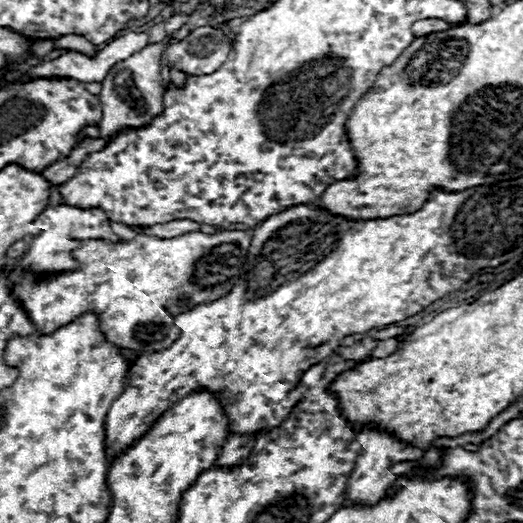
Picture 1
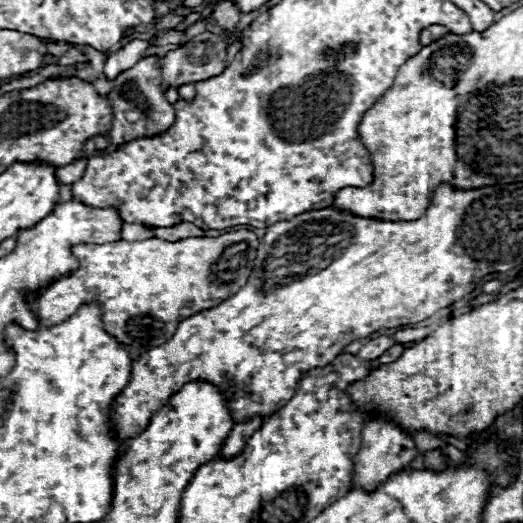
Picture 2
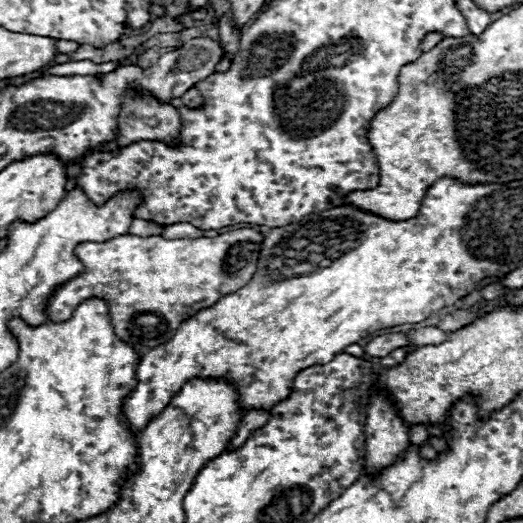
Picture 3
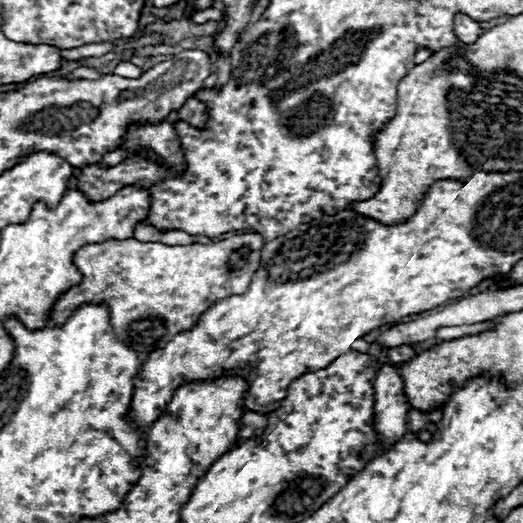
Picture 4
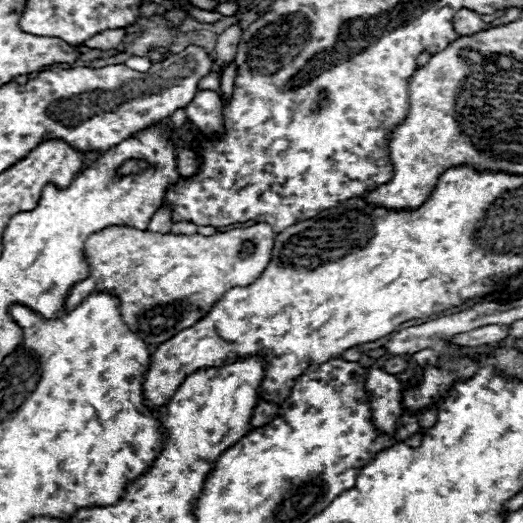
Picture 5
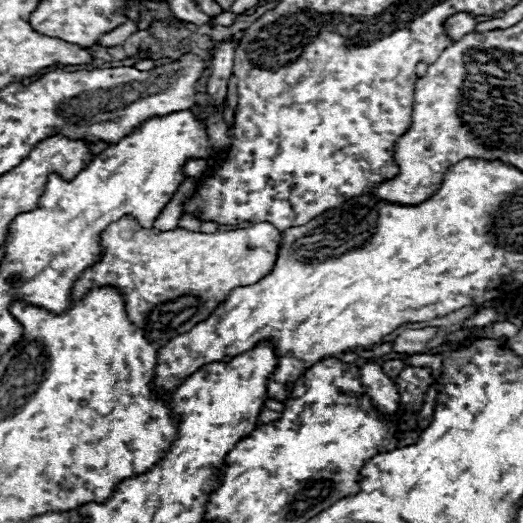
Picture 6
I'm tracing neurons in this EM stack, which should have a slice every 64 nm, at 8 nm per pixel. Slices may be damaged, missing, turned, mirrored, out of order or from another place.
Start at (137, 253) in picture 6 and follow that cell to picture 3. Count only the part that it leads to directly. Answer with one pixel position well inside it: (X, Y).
(152, 284)

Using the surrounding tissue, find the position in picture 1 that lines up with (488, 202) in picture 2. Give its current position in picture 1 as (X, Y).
(483, 198)

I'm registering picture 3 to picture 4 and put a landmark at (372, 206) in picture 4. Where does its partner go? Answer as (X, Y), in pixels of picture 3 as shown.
(378, 198)

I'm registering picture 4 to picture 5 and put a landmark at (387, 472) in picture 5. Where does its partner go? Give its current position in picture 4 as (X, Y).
(393, 464)

